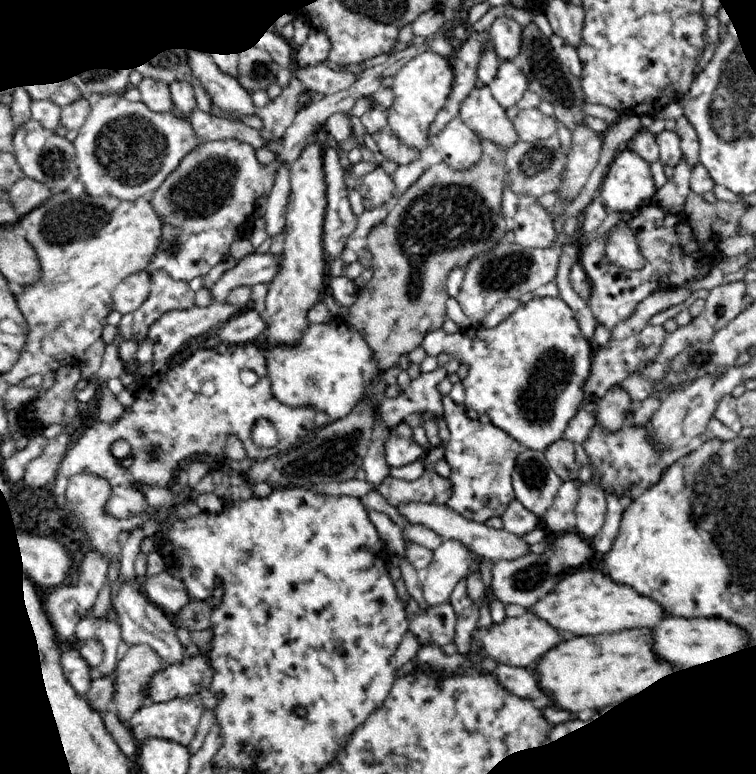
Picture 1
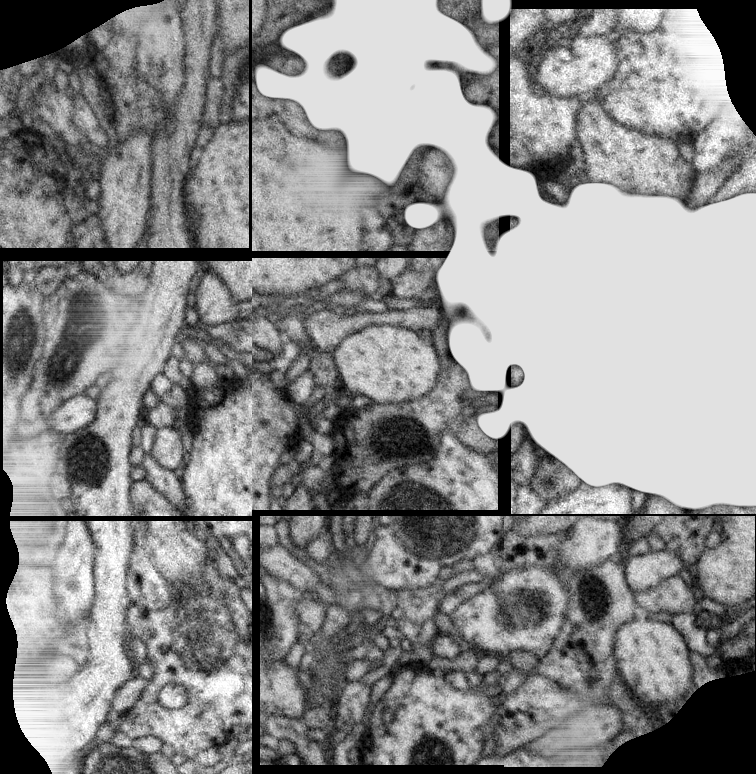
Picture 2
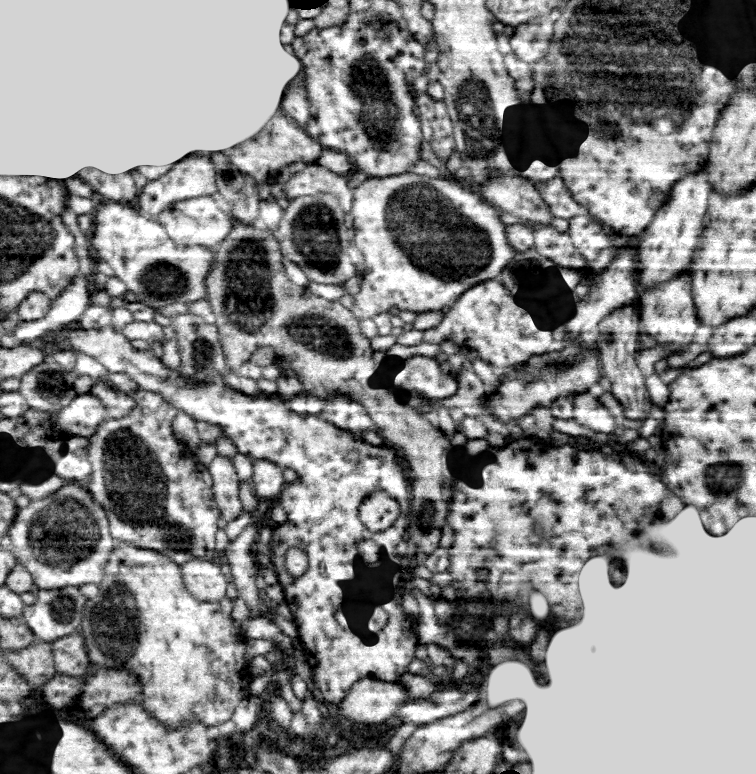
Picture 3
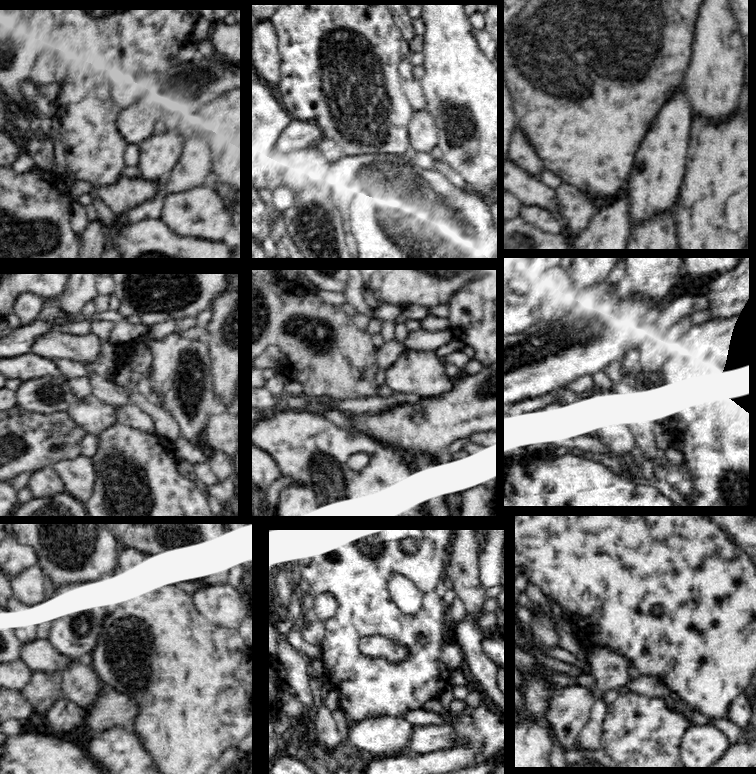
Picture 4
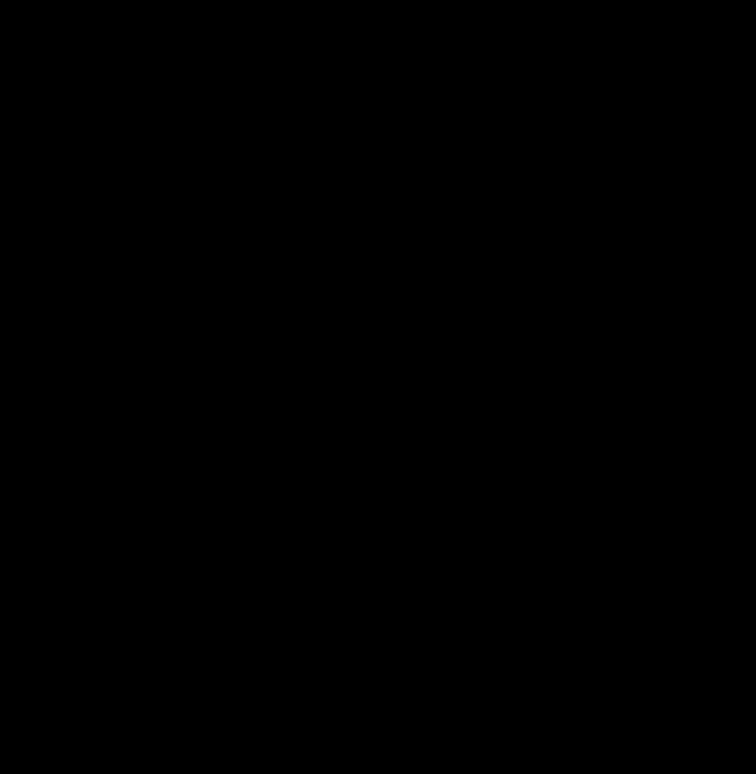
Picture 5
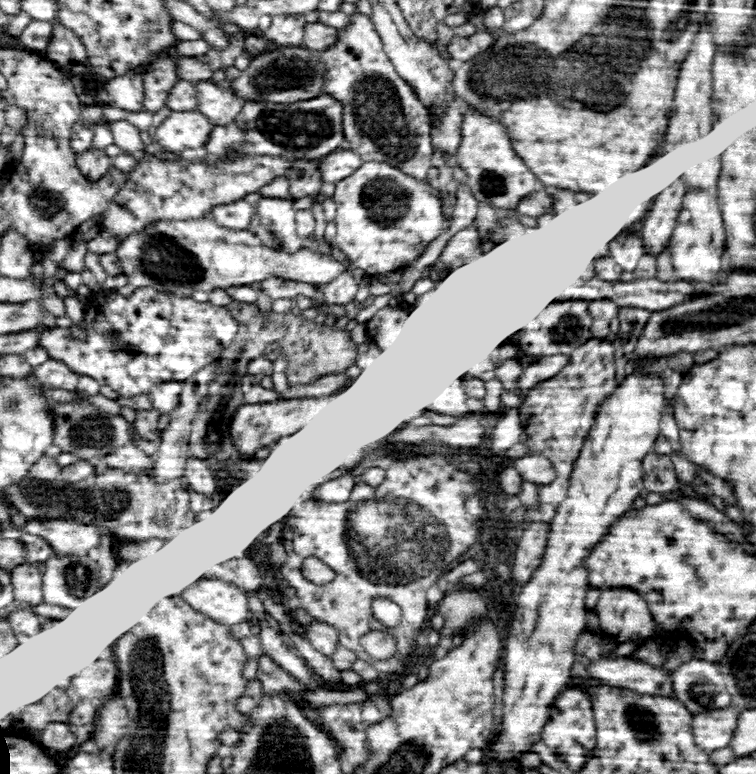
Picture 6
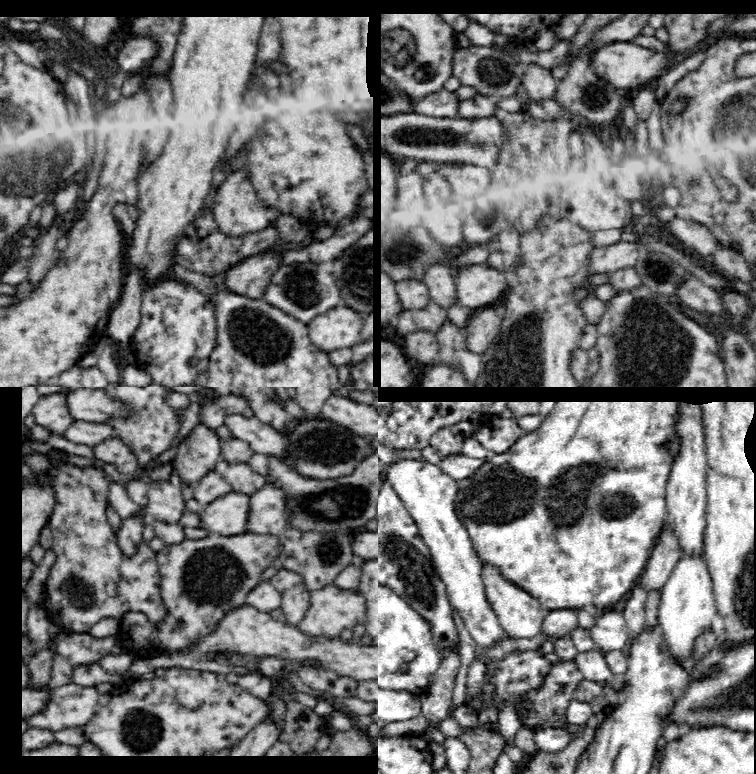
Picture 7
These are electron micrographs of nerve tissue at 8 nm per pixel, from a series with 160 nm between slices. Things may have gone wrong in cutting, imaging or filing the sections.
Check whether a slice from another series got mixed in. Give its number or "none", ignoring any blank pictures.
2

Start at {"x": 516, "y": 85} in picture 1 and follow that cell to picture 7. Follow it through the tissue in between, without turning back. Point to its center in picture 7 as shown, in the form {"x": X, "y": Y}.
{"x": 226, "y": 517}

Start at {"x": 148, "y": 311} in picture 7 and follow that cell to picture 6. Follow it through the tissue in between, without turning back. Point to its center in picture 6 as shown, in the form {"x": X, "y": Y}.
{"x": 571, "y": 732}

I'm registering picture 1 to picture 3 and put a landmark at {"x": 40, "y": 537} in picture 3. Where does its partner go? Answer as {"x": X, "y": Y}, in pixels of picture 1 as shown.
{"x": 115, "y": 127}

